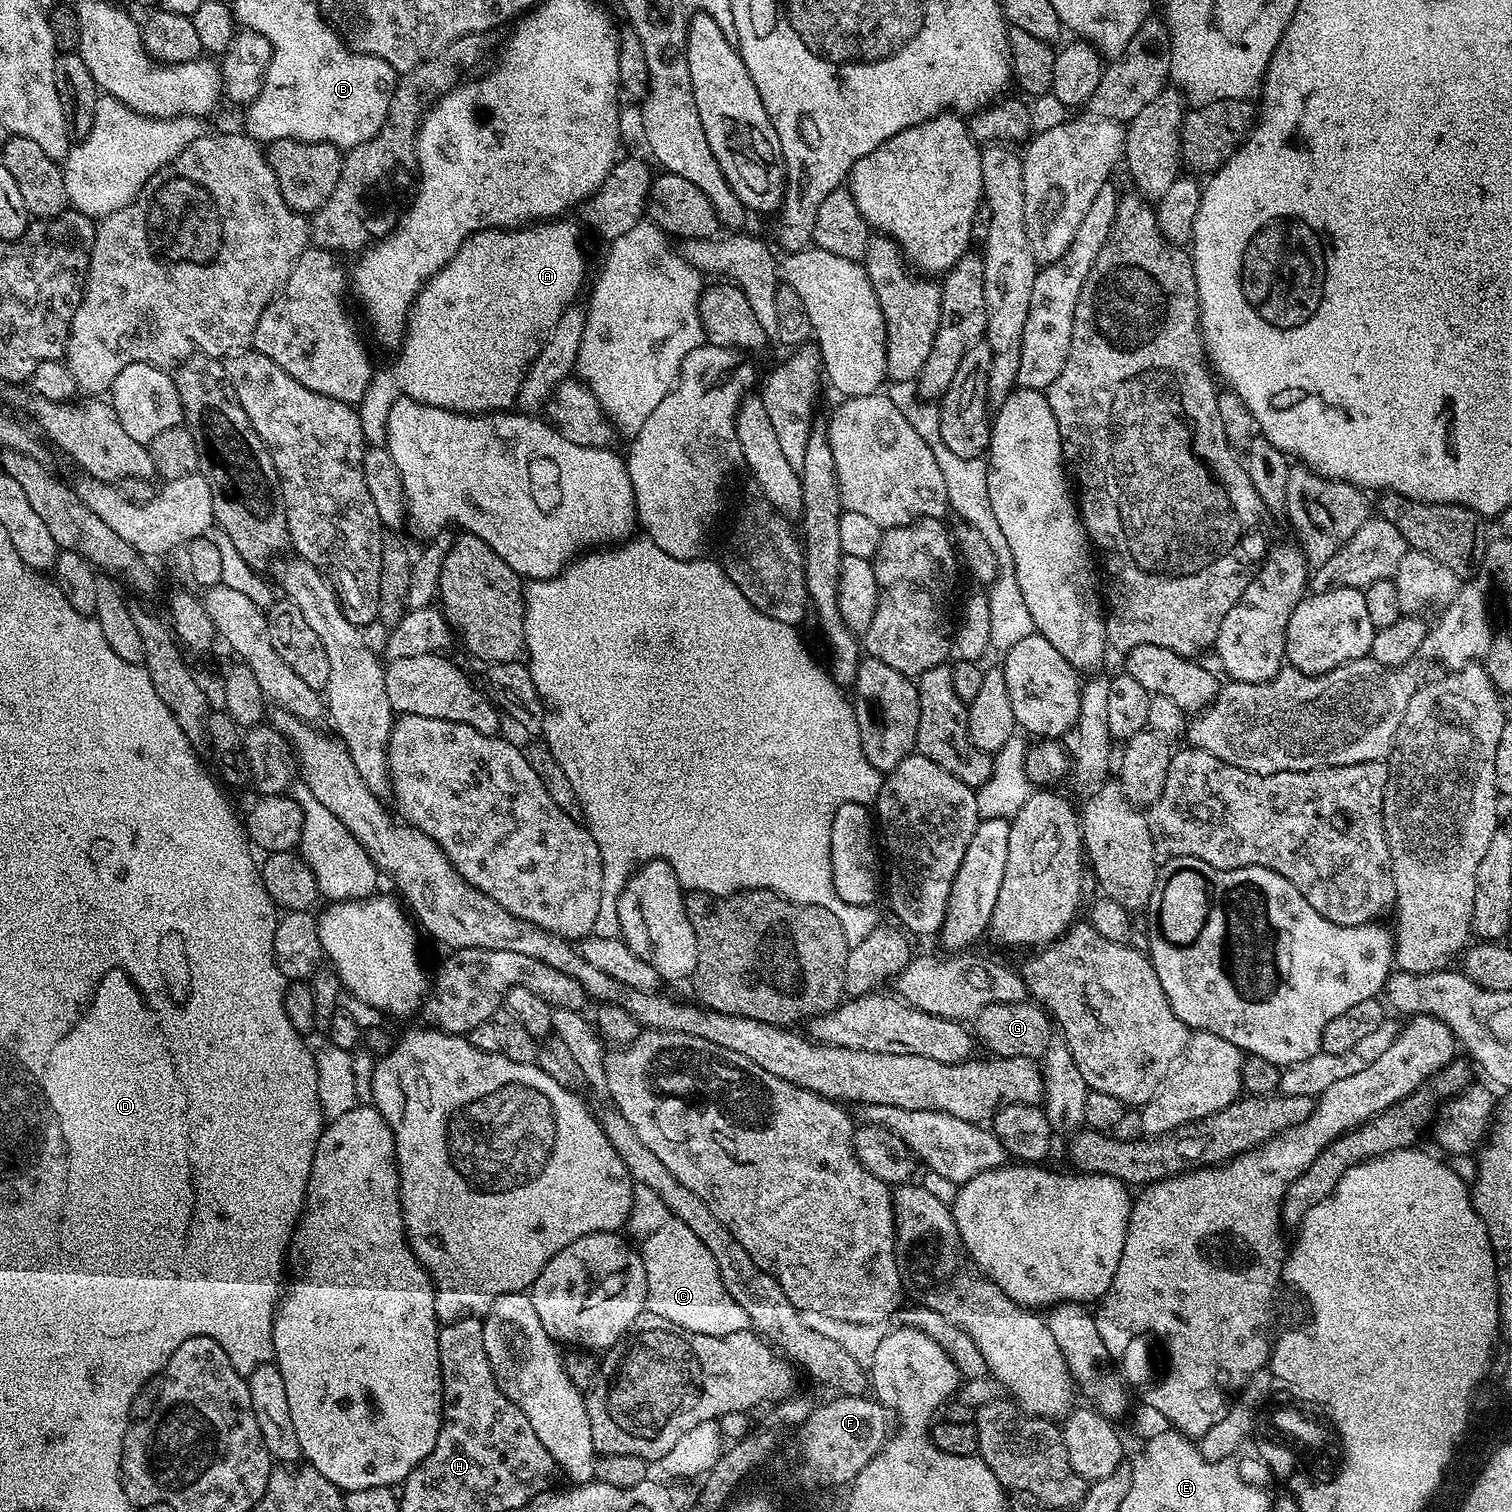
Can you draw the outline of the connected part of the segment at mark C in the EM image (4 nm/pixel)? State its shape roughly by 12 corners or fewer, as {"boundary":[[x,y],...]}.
{"boundary":[[669,1219],[642,1244],[649,1313],[697,1336],[749,1320],[710,1250]]}

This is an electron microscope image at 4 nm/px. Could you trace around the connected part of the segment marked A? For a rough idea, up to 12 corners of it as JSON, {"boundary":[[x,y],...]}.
{"boundary":[[576,232],[474,233],[412,303],[401,397],[515,405],[579,297]]}

